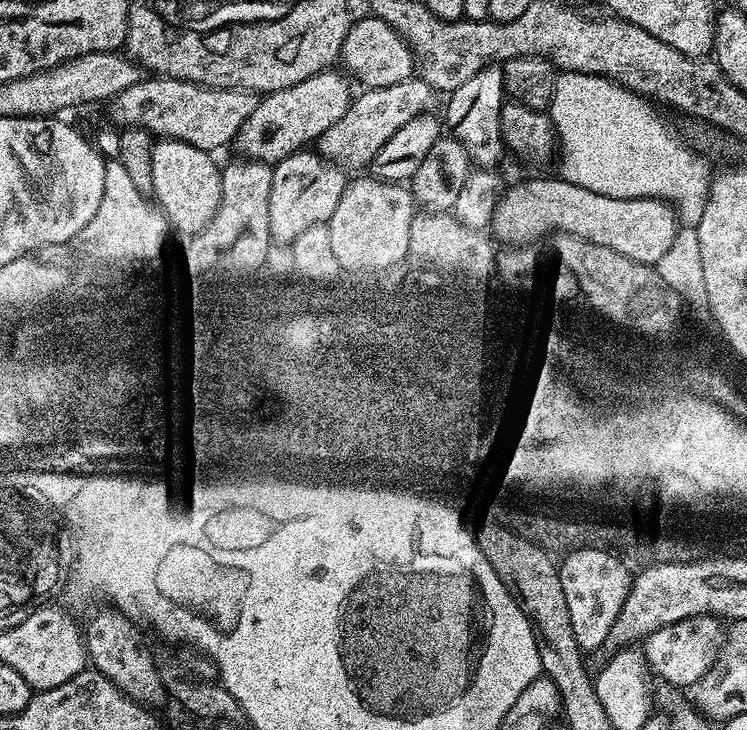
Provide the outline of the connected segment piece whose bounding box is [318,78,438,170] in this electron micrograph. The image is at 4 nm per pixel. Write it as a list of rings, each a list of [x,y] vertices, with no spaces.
[[[413,78],[406,82],[394,82],[394,86],[382,86],[381,88],[370,88],[360,93],[353,99],[351,108],[346,110],[346,114],[342,118],[338,118],[338,122],[334,122],[334,126],[330,126],[330,130],[326,130],[318,139],[318,148],[321,153],[329,160],[343,166],[345,169],[360,168],[356,170],[364,170],[371,165],[372,160],[382,150],[382,146],[386,142],[390,142],[390,138],[410,122],[411,119],[418,118],[424,113],[431,113],[438,99],[436,89],[419,78]]]

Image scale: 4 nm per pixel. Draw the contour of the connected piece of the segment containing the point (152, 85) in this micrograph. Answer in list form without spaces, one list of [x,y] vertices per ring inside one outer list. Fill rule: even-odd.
[[[148,79],[122,90],[111,101],[112,116],[120,123],[116,124],[130,128],[143,128],[144,131],[151,133],[156,138],[181,140],[209,154],[215,153],[215,148],[224,148],[227,144],[229,147],[235,141],[242,122],[246,122],[246,118],[250,118],[258,101],[253,93],[244,92],[241,88],[203,88],[200,84],[191,84],[185,80]]]

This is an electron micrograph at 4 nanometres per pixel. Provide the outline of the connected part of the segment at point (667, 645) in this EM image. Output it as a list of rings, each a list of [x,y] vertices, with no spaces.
[[[696,616],[692,620],[667,624],[651,632],[649,636],[644,637],[642,655],[651,671],[653,668],[666,683],[673,684],[676,688],[684,688],[684,690],[691,689],[692,685],[697,684],[717,662],[722,643],[722,628],[720,632],[720,624],[721,621],[715,616]]]

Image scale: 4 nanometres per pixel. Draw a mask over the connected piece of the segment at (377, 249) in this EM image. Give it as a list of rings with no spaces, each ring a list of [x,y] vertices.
[[[360,174],[357,180],[349,179],[344,193],[334,209],[334,214],[327,221],[330,230],[330,246],[334,246],[334,258],[340,264],[391,264],[403,261],[408,254],[410,226],[414,215],[412,193],[403,183],[392,183],[376,179],[372,174]]]

